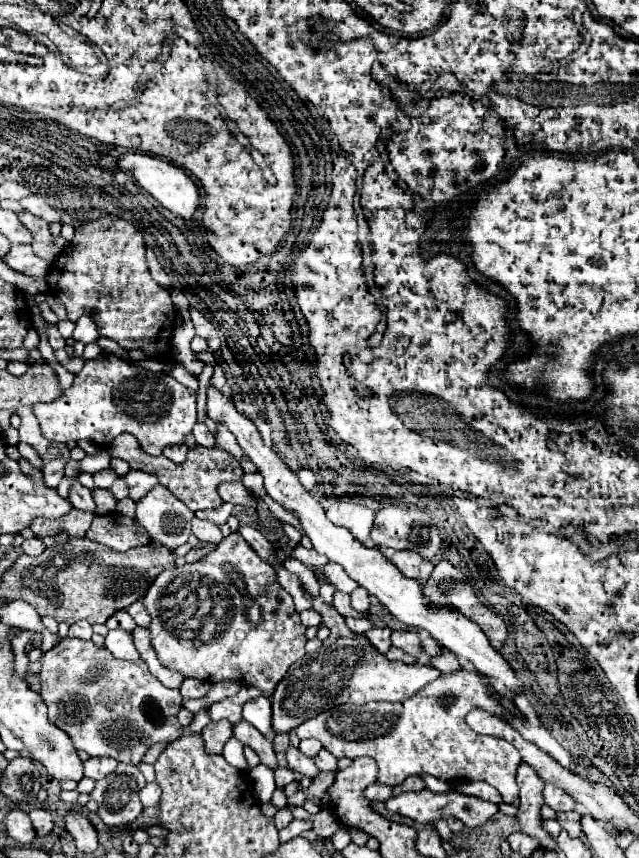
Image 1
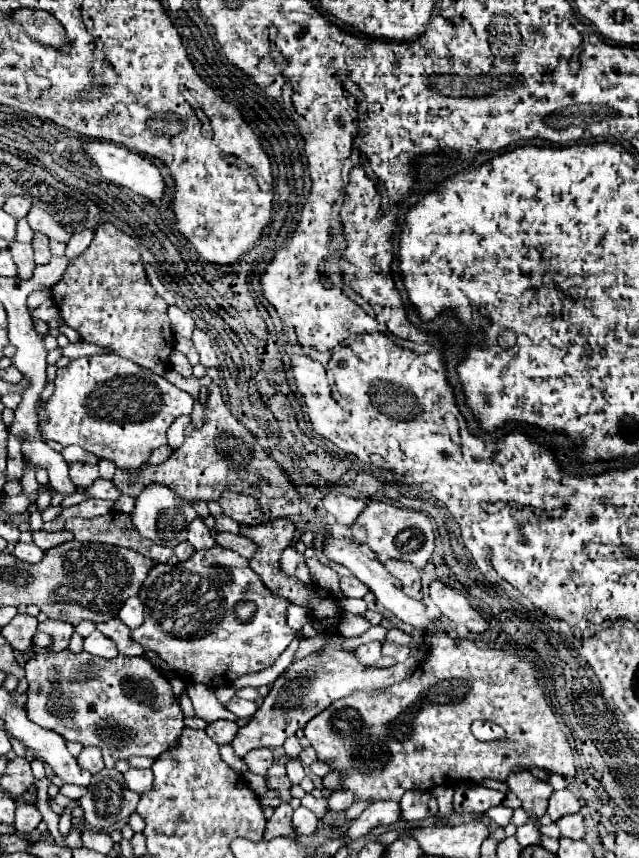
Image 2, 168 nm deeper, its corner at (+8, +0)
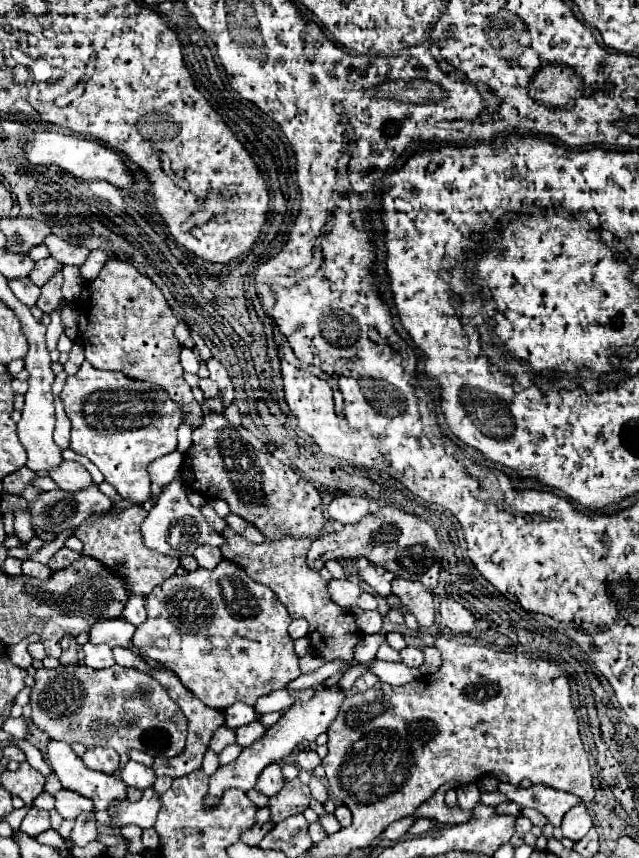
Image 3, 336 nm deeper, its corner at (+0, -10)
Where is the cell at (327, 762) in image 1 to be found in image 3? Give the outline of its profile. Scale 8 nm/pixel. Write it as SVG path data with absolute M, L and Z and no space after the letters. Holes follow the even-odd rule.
M302 750L302 752L298 754L298 766L300 766L302 770L312 772L318 764L320 764L320 756L318 756L316 752L312 752L312 750Z

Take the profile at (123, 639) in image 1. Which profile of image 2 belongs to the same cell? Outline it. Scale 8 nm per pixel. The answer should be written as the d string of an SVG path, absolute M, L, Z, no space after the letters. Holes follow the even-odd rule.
M92 632L88 638L84 638L84 650L90 652L90 654L96 654L96 656L102 656L102 658L116 658L118 656L118 648L116 644L102 636L102 632Z

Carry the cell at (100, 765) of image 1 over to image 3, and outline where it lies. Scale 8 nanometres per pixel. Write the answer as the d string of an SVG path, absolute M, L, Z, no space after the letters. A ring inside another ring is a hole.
M96 746L96 748L88 748L82 756L84 764L92 770L102 770L104 774L114 774L116 768L120 766L120 756L116 754L116 750L112 748L102 748L102 746Z

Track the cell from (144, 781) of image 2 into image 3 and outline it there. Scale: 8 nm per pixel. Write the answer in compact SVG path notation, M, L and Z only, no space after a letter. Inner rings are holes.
M128 760L122 770L122 780L128 784L128 786L134 786L134 788L140 788L140 790L146 790L146 788L152 788L154 782L156 782L156 774L152 768L148 766L142 766L138 762L132 762Z

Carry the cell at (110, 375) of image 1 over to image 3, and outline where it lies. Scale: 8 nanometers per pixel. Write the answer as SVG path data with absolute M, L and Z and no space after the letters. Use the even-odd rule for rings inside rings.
M84 362L84 364L80 366L80 370L78 370L74 376L68 376L60 398L62 398L62 404L64 404L66 416L68 416L70 422L72 422L70 448L72 448L74 452L82 454L82 456L88 456L88 458L98 466L98 470L104 474L104 480L106 480L108 484L112 484L114 490L116 490L124 500L130 500L130 502L134 502L134 504L144 504L144 502L148 500L148 496L150 496L150 476L148 476L148 470L146 470L148 464L154 462L156 458L166 456L166 454L170 454L170 452L176 450L176 430L178 430L178 426L182 424L182 414L180 414L178 406L174 406L174 402L170 402L170 398L166 398L166 392L154 392L150 384L146 384L146 382L134 382L132 378L126 378L124 374L118 374L118 372L104 372L104 370L98 370L98 368L94 368L90 362Z

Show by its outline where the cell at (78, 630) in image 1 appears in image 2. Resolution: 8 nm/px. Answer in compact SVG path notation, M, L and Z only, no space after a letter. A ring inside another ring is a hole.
M46 620L44 624L38 626L40 632L46 632L52 636L54 644L50 648L54 650L66 650L70 644L70 636L74 634L74 626L70 622L54 622L54 620Z

